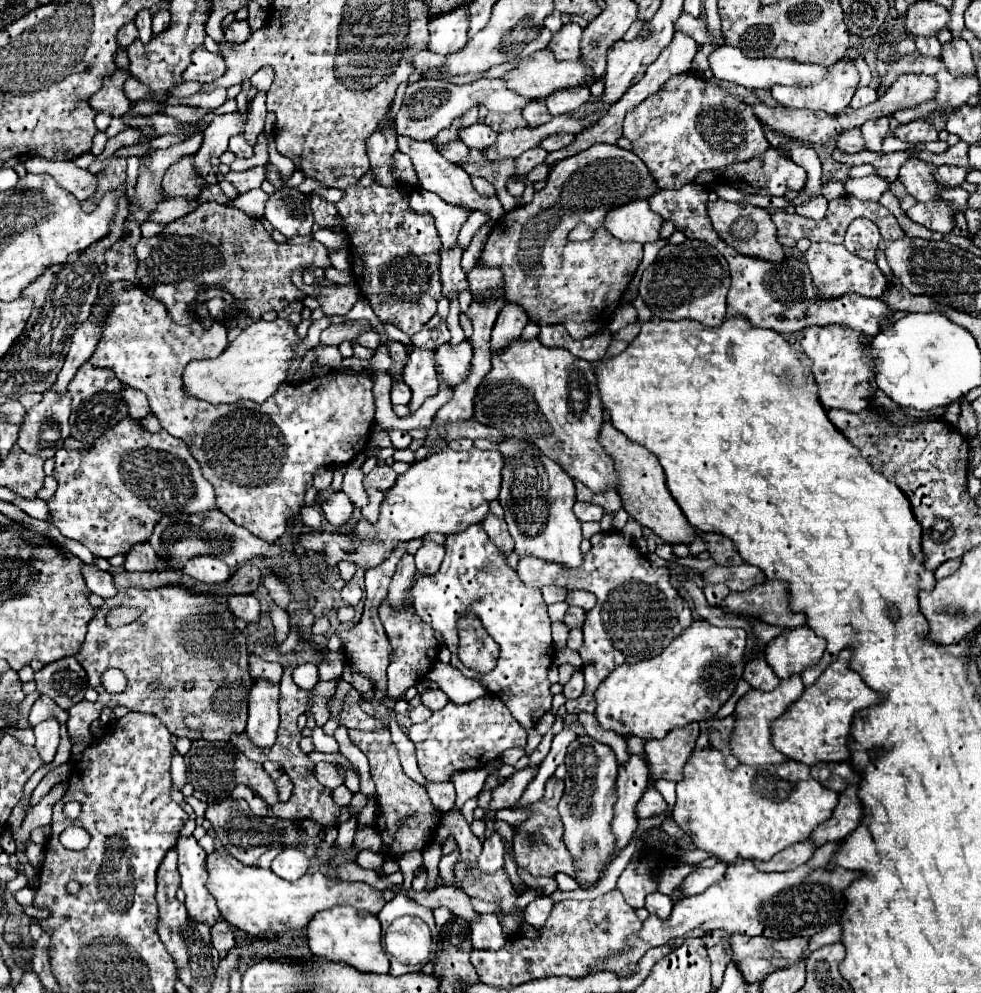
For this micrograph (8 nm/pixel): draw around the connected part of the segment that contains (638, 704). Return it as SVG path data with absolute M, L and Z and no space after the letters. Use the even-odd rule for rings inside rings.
M696 619L690 629L676 637L658 657L622 665L602 681L596 689L596 719L604 729L616 731L620 735L632 733L640 739L662 739L674 727L684 727L692 721L702 721L714 717L714 713L730 699L736 689L738 679L744 671L744 649L746 631L732 627L714 627L706 619Z

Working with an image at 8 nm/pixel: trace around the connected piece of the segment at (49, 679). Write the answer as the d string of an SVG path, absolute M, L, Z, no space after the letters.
M66 657L62 661L54 661L50 665L44 665L42 671L34 673L34 681L36 687L42 695L48 695L58 707L62 709L70 709L72 705L80 703L84 699L84 691L88 689L88 677L86 671L82 669L82 665L74 659L74 657Z

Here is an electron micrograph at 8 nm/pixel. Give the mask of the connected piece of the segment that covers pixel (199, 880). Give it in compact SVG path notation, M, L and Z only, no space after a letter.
M194 837L178 839L178 871L182 875L182 891L186 893L186 907L194 919L206 921L214 925L220 919L216 901L206 887L208 871L206 871L206 853L196 843Z

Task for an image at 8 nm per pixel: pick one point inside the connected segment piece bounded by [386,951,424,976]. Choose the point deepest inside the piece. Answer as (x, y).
(397, 968)

